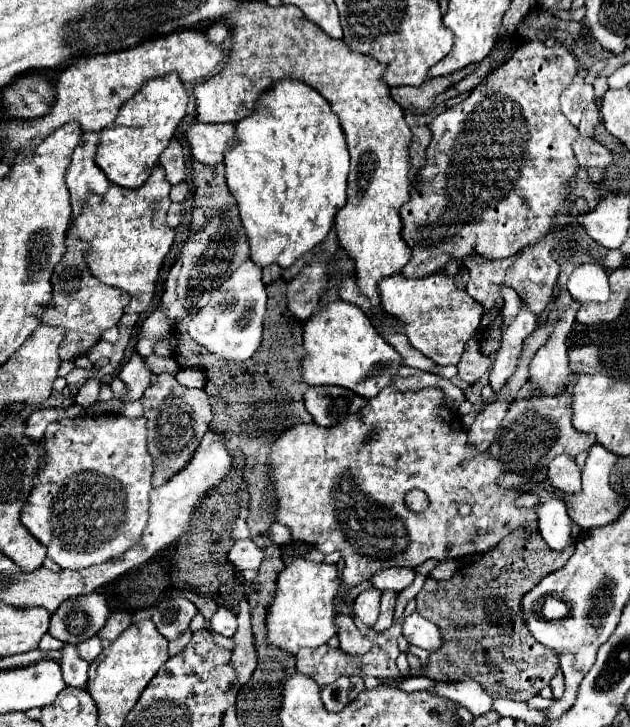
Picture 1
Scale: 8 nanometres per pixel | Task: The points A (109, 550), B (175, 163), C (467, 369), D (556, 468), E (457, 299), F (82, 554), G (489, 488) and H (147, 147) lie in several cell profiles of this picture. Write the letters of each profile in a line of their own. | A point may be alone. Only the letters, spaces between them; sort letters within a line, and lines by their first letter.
A F
B
C
D
E
G
H

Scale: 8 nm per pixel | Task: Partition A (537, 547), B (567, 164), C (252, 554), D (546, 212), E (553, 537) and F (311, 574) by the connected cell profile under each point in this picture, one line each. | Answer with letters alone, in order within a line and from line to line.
A
B D
C
E
F

